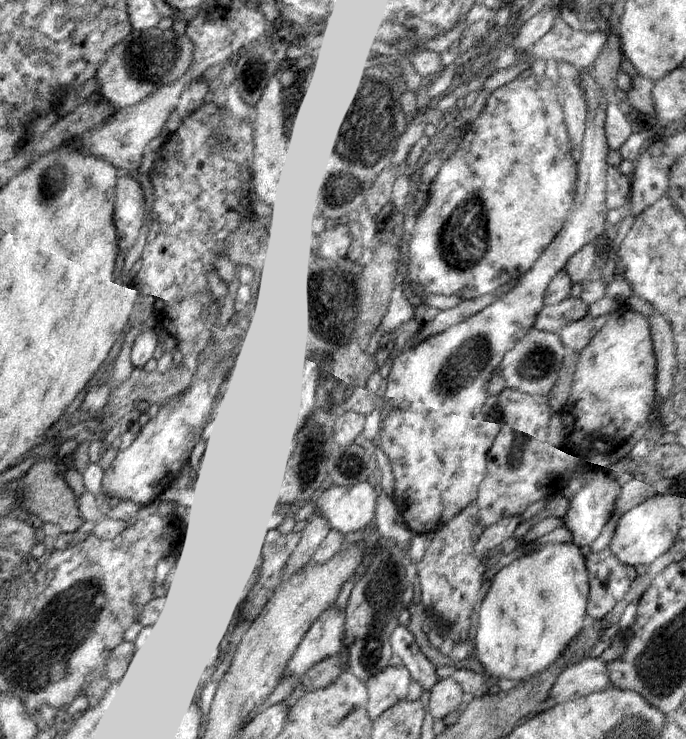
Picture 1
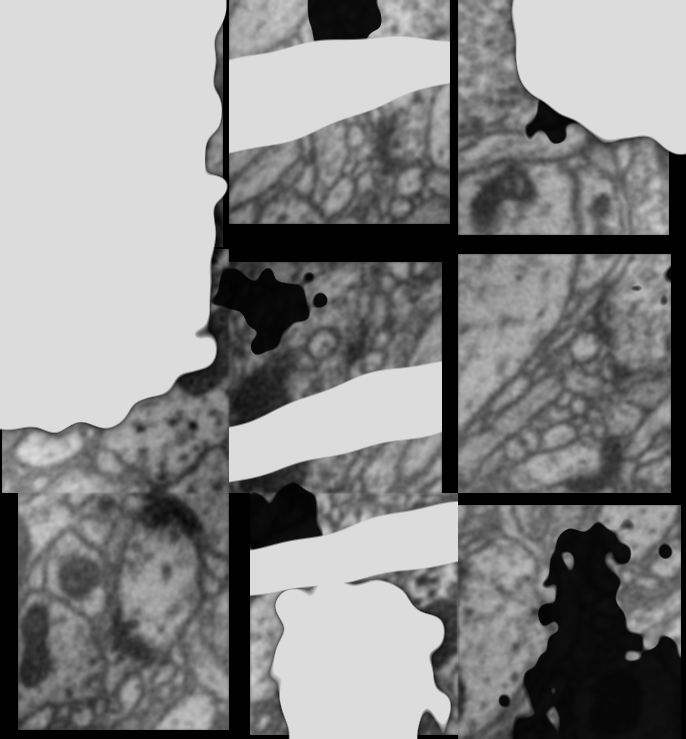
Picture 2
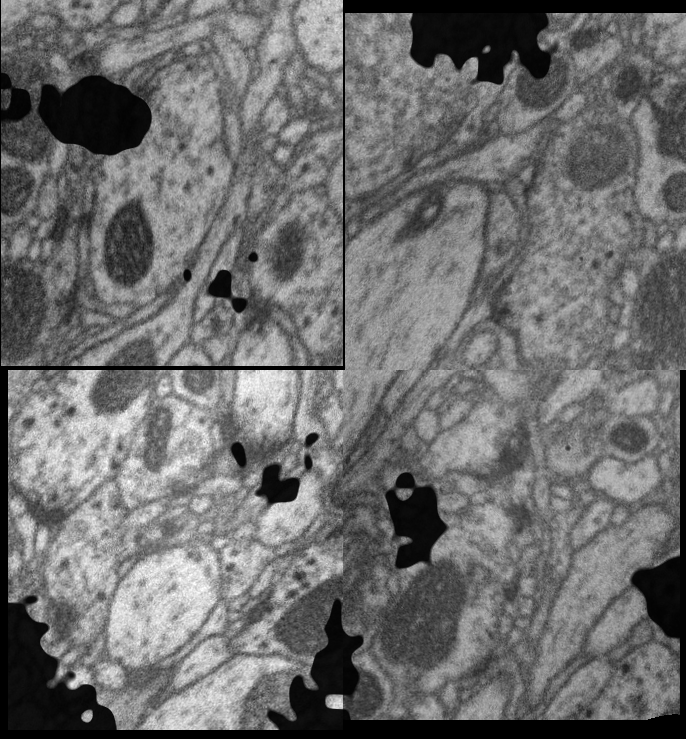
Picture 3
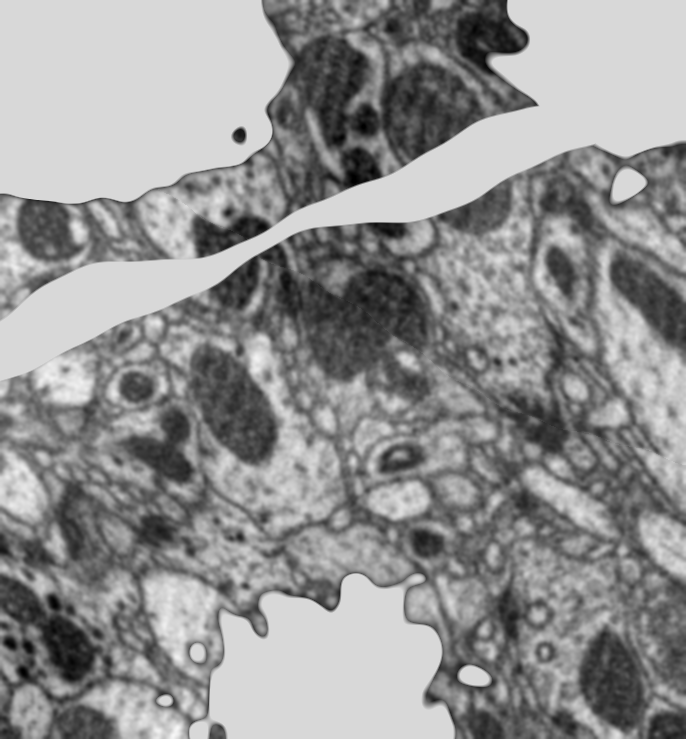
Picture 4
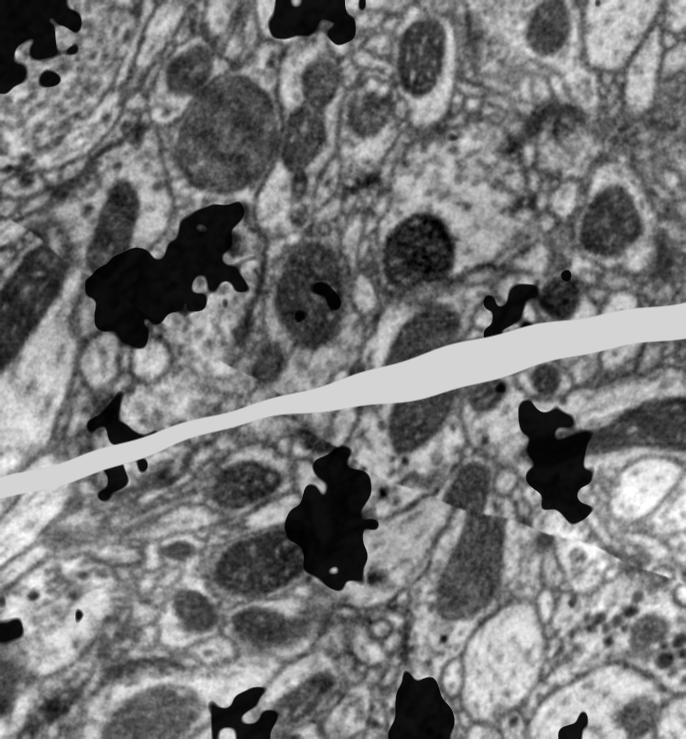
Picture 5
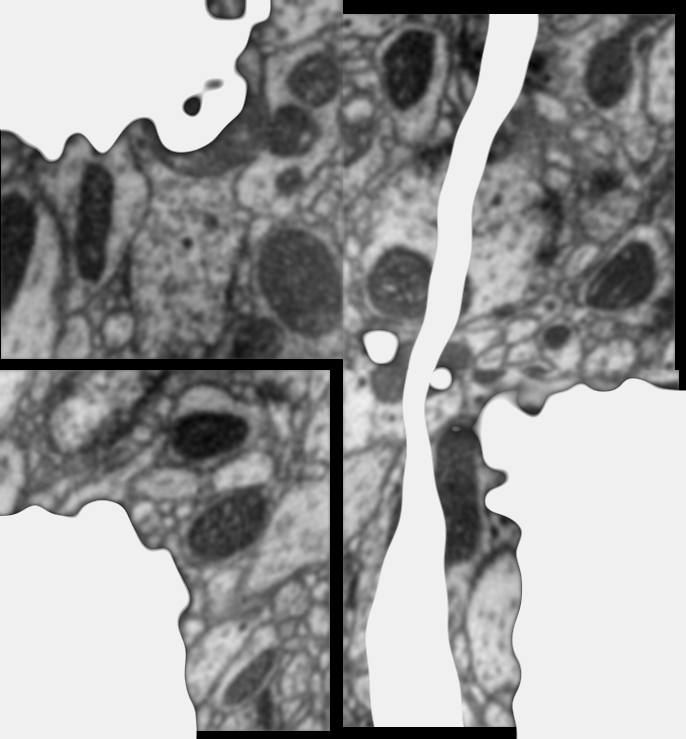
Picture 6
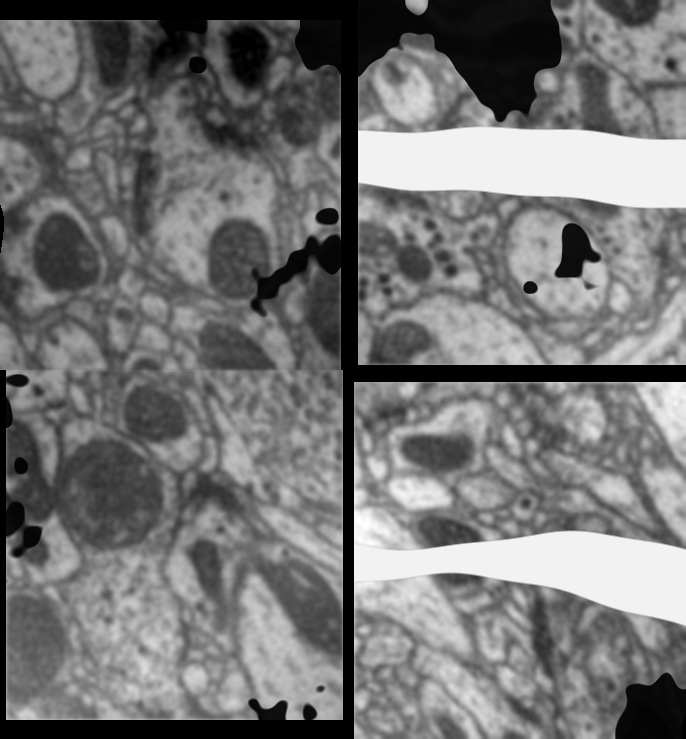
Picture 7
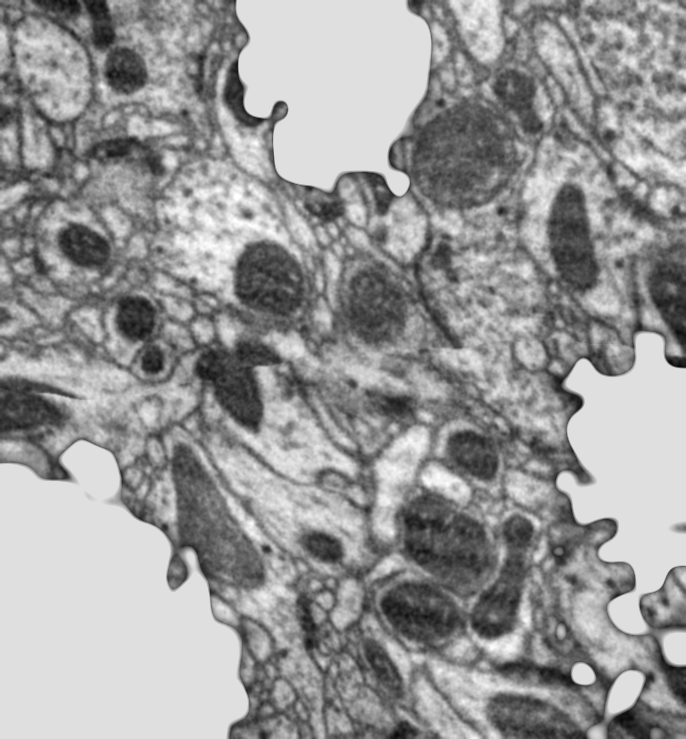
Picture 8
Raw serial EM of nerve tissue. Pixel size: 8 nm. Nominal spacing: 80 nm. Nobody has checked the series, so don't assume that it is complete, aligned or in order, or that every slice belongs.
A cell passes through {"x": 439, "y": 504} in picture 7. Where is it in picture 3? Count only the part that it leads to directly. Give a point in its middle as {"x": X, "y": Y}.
{"x": 630, "y": 485}

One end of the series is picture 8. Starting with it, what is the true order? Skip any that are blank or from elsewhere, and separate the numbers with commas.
8, 5, 6, 7, 4, 2, 3, 1

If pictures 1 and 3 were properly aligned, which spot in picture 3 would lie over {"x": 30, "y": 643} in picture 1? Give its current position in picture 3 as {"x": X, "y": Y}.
{"x": 412, "y": 611}

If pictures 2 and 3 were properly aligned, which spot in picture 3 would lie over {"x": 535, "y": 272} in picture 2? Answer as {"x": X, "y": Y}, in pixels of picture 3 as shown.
{"x": 429, "y": 288}

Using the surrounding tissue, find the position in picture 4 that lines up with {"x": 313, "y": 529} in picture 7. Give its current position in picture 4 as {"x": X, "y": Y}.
{"x": 670, "y": 241}

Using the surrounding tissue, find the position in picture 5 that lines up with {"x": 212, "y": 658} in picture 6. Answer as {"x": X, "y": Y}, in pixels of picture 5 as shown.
{"x": 243, "y": 677}

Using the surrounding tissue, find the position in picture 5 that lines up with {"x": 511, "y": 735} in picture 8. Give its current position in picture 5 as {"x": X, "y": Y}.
{"x": 168, "y": 728}

